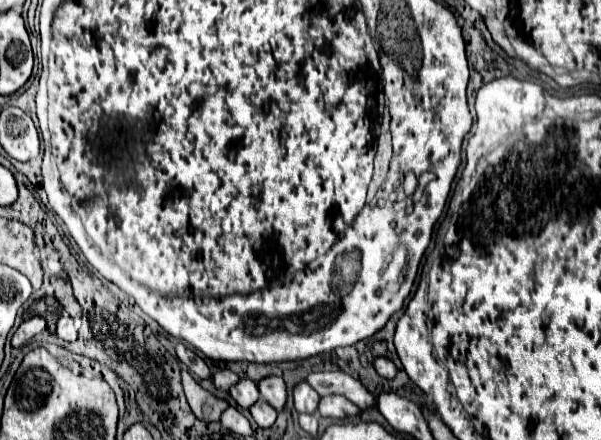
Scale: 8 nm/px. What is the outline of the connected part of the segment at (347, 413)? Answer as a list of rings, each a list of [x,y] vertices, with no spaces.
[[[330,395],[330,397],[322,397],[318,403],[318,413],[322,417],[332,417],[332,419],[344,419],[344,417],[352,417],[358,415],[360,409],[350,403],[346,397],[342,395]]]

